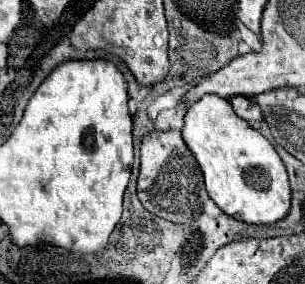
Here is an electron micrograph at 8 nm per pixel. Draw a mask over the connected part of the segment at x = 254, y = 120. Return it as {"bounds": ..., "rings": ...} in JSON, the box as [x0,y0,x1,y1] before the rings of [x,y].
{"bounds":[230,96,262,128],"rings":[[[234,96],[232,100],[230,100],[230,104],[232,104],[232,108],[234,108],[234,112],[242,118],[242,120],[246,120],[250,126],[254,126],[254,128],[260,128],[260,122],[262,122],[262,112],[260,112],[260,108],[256,106],[256,104],[252,104],[248,98],[244,98],[244,96]]]}

